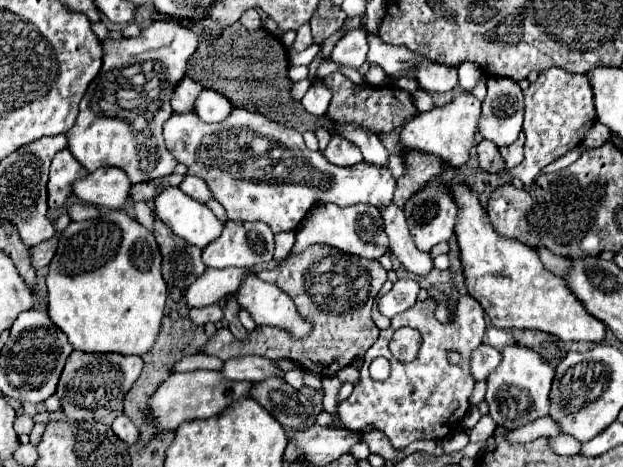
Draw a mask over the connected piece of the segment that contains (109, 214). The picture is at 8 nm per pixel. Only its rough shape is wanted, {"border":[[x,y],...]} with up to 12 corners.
{"border":[[124,210],[70,222],[46,276],[74,350],[142,356],[168,296]]}

